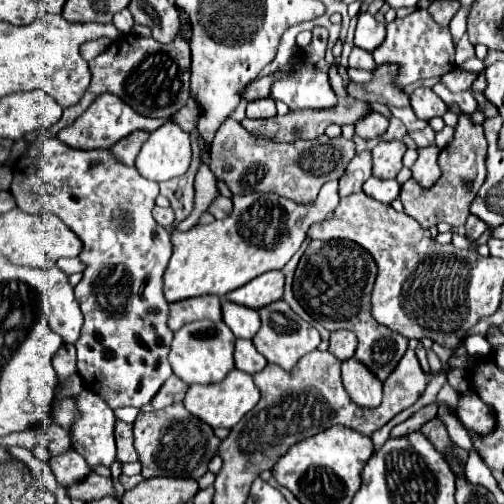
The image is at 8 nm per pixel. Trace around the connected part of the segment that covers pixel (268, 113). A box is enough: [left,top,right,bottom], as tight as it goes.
[246,97,276,119]

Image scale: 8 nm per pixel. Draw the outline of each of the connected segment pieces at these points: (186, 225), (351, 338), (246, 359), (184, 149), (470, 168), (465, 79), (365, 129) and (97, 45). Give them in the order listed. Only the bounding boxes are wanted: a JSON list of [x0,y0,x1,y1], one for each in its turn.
[[176,163,218,231],[328,329,358,361],[234,339,266,375],[136,121,190,181],[400,115,486,229],[441,69,476,92],[356,113,388,139],[82,37,110,61]]

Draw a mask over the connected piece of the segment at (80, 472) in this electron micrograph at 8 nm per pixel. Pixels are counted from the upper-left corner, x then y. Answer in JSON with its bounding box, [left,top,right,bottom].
[50,449,90,487]

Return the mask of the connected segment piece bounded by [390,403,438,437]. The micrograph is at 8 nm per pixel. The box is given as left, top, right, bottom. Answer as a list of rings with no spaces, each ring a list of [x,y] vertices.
[[[430,403],[430,405],[422,407],[422,409],[416,411],[410,419],[402,421],[400,425],[396,425],[390,435],[392,435],[392,437],[404,437],[404,435],[408,435],[408,433],[412,433],[412,431],[420,431],[424,423],[428,423],[430,419],[436,417],[436,411],[438,411],[438,405],[436,405],[436,403]]]

